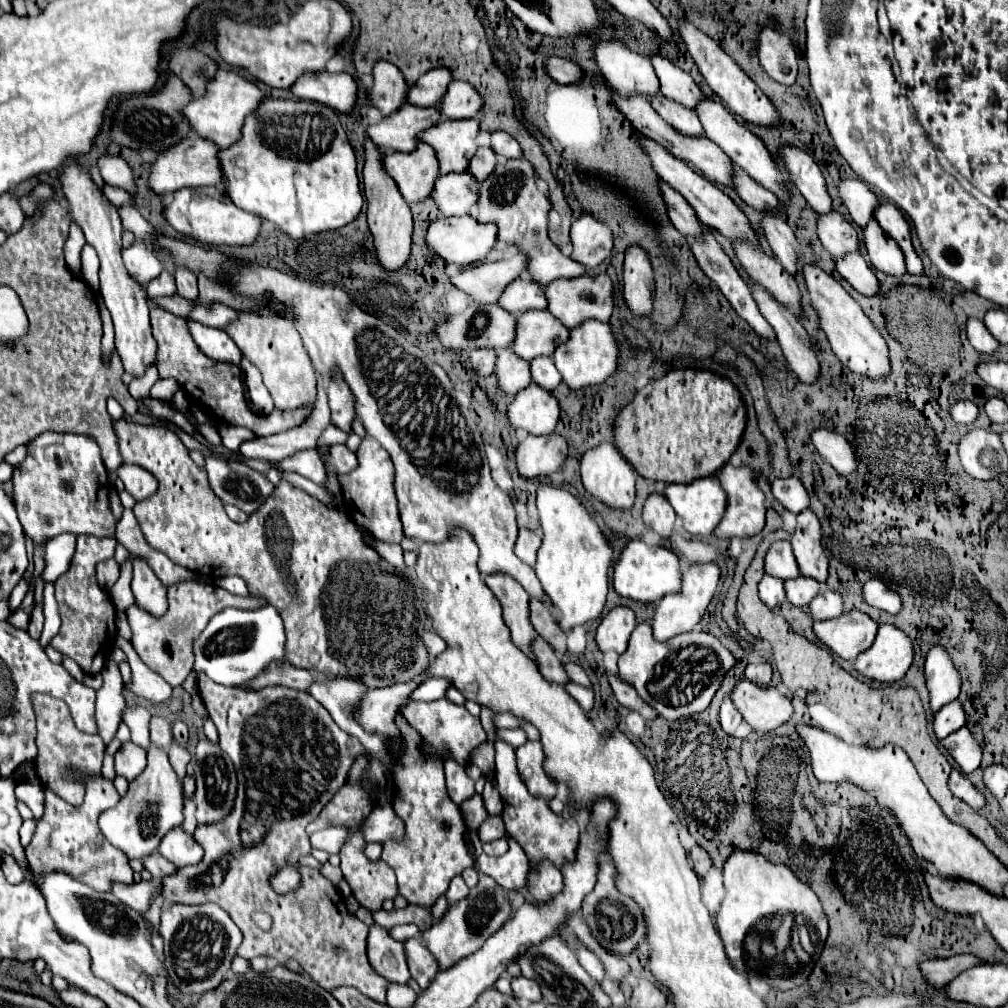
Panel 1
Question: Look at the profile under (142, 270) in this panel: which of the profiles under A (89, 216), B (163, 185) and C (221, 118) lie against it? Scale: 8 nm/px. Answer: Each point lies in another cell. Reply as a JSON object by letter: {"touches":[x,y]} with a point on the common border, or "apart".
{"A":{"touches":[128,273]},"B":"apart","C":"apart"}

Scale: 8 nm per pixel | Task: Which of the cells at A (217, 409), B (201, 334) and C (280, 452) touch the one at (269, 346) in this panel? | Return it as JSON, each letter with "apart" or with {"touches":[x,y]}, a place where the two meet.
{"A":{"touches":[293,410]},"B":{"touches":[233,342]},"C":{"touches":[316,393]}}

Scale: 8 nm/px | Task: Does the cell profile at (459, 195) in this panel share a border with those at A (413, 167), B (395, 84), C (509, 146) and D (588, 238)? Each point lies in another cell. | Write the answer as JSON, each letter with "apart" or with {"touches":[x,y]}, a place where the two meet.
{"A":{"touches":[432,186]},"B":"apart","C":"apart","D":"apart"}

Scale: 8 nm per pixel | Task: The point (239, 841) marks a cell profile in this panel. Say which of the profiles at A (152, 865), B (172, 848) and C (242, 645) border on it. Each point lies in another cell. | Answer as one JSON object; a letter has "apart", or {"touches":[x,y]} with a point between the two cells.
{"A":{"touches":[167,875]},"B":{"touches":[200,857]},"C":{"touches":[218,683]}}

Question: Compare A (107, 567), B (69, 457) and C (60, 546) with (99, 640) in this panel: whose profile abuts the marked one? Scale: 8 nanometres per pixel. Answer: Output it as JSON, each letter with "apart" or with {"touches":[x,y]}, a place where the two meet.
{"A":{"touches":[96,575]},"B":{"touches":[94,537]},"C":{"touches":[70,562]}}

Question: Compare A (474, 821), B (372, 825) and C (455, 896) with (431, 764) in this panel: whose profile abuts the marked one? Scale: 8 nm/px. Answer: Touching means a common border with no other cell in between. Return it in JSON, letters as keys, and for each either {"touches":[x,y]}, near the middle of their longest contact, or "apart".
{"A":{"touches":[463,818]},"B":{"touches":[401,822]},"C":{"touches":[450,883]}}

